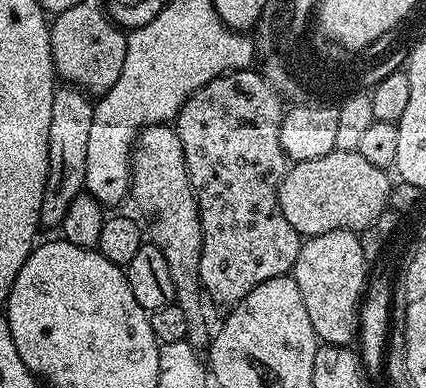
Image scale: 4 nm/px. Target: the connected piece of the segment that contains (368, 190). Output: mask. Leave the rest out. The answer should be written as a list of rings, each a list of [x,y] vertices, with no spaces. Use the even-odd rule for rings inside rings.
[[[336,147],[328,155],[320,155],[320,159],[295,162],[287,170],[278,192],[280,207],[285,219],[302,237],[315,237],[341,229],[365,231],[366,222],[378,213],[382,208],[382,202],[392,194],[390,175],[387,170],[368,163],[368,159],[364,159],[364,155],[355,150]],[[322,171],[334,173],[334,183],[322,183],[320,187]]]

